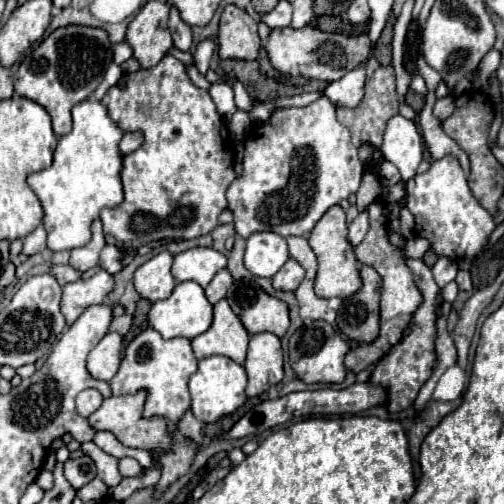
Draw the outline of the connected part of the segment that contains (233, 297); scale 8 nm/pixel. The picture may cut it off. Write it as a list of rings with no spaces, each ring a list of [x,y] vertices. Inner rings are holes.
[[[234,282],[226,296],[230,308],[242,320],[248,334],[272,332],[282,338],[290,326],[288,304],[268,296],[254,282]]]

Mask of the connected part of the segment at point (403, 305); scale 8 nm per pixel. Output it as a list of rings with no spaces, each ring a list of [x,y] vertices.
[[[376,200],[368,206],[368,214],[370,214],[370,230],[366,234],[366,238],[354,248],[356,258],[362,264],[372,266],[380,276],[382,276],[382,300],[380,300],[380,336],[372,342],[372,344],[362,344],[360,348],[350,350],[350,354],[346,356],[346,368],[352,372],[360,372],[364,368],[368,368],[372,362],[376,362],[378,358],[382,358],[394,344],[400,342],[400,338],[404,336],[412,314],[418,310],[418,306],[422,304],[422,294],[416,288],[414,280],[412,280],[412,272],[408,270],[402,252],[392,246],[388,242],[388,218],[382,216],[382,208],[384,202]]]

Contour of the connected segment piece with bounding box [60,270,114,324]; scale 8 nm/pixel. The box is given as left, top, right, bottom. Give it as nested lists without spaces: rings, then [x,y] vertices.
[[[98,270],[94,276],[78,282],[68,282],[62,286],[60,310],[68,324],[72,324],[84,308],[92,304],[102,304],[114,286],[114,278],[106,270]]]

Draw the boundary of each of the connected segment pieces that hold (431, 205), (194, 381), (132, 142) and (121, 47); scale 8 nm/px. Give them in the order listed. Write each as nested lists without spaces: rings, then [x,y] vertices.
[[[448,154],[434,160],[424,174],[416,174],[408,180],[408,210],[416,218],[414,232],[430,242],[430,250],[450,260],[474,258],[488,246],[488,238],[496,228],[494,218],[468,188],[466,174],[456,156]]]
[[[210,356],[198,362],[198,372],[190,378],[190,396],[192,396],[192,414],[196,420],[210,424],[222,416],[236,412],[246,402],[246,372],[240,364],[226,356]]]
[[[128,132],[128,136],[124,136],[124,140],[120,142],[120,150],[122,150],[122,154],[130,154],[130,152],[134,152],[140,144],[142,144],[142,140],[144,140],[144,134],[142,132]]]
[[[120,42],[114,46],[114,62],[124,64],[128,58],[132,58],[132,48],[128,42]]]

